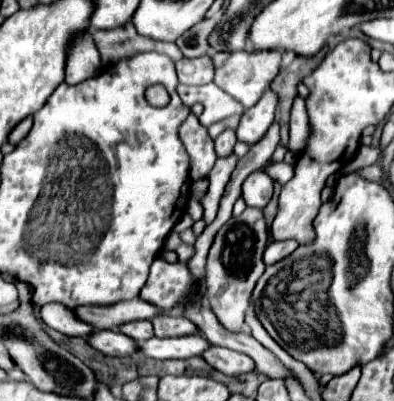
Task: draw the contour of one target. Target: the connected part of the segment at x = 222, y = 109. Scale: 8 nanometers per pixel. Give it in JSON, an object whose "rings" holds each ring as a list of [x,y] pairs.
{"rings":[[[212,82],[204,84],[204,86],[178,84],[176,90],[186,106],[192,106],[196,102],[200,102],[204,106],[204,112],[200,114],[198,120],[206,128],[224,118],[242,116],[242,112],[244,112],[244,108],[240,104],[236,104],[236,100],[232,100],[232,96],[228,96],[224,90],[216,88],[216,84],[212,84]]]}

